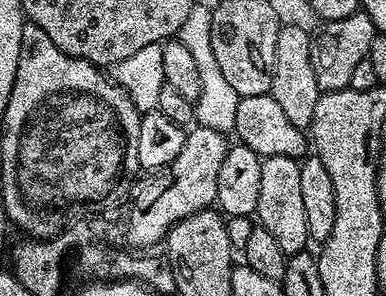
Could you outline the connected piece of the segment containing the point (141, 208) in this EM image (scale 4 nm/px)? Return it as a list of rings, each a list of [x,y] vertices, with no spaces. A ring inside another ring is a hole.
[[[208,123],[200,124],[204,125],[197,124],[187,130],[182,151],[178,151],[178,159],[171,161],[167,169],[149,176],[152,178],[139,186],[139,200],[136,201],[135,210],[128,215],[137,223],[148,221],[148,231],[139,234],[139,239],[145,244],[155,241],[160,234],[167,236],[180,220],[207,210],[215,202],[218,195],[218,167],[222,167],[222,159],[226,159],[230,141],[223,137],[225,134],[219,128]]]

